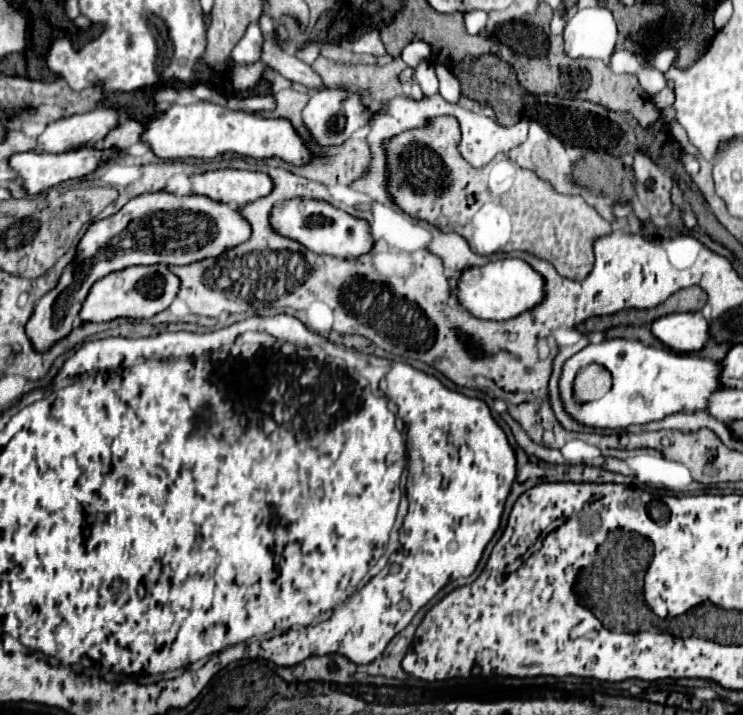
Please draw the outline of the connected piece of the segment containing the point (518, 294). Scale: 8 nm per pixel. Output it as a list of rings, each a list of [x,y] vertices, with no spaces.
[[[504,258],[462,272],[458,284],[458,300],[468,312],[472,312],[478,318],[504,322],[542,304],[546,296],[544,286],[546,286],[544,276],[538,274],[528,262],[518,258]]]

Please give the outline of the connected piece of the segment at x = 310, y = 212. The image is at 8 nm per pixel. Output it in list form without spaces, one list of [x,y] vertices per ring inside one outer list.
[[[304,198],[288,200],[282,210],[278,208],[272,210],[270,222],[274,224],[276,232],[282,232],[282,236],[290,236],[292,240],[298,240],[300,244],[318,254],[330,254],[338,258],[358,258],[362,254],[368,254],[374,246],[372,230],[366,220],[346,214],[344,210],[334,208],[332,204],[322,200],[304,200]]]

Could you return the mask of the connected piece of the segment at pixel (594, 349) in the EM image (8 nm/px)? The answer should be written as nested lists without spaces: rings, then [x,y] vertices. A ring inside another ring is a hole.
[[[616,338],[616,340],[606,340],[602,344],[590,344],[584,350],[580,350],[578,354],[574,354],[562,368],[560,392],[562,392],[564,408],[578,422],[582,422],[590,428],[628,428],[630,424],[648,424],[652,420],[662,420],[662,418],[666,418],[670,414],[678,414],[678,412],[684,412],[684,414],[704,412],[708,408],[710,396],[722,388],[720,376],[722,376],[722,366],[714,360],[698,358],[692,354],[676,354],[676,352],[664,350],[664,348],[652,348],[652,346],[646,346],[638,340]],[[590,364],[600,364],[602,368],[606,368],[612,374],[612,388],[600,400],[580,402],[574,398],[574,378],[578,376],[578,372],[582,368],[586,368]]]

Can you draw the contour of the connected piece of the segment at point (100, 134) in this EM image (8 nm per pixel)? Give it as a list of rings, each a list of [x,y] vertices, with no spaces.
[[[98,106],[90,112],[56,120],[38,136],[36,152],[68,152],[100,144],[118,126],[118,118],[116,108]]]

